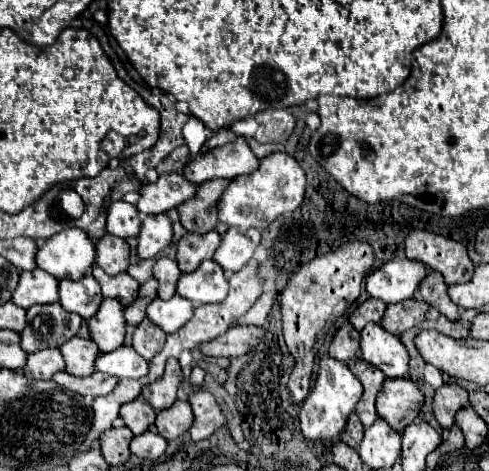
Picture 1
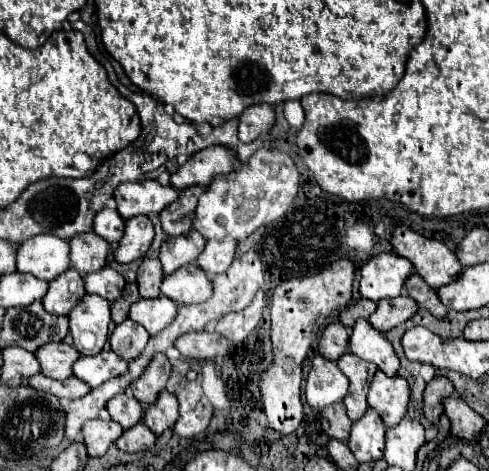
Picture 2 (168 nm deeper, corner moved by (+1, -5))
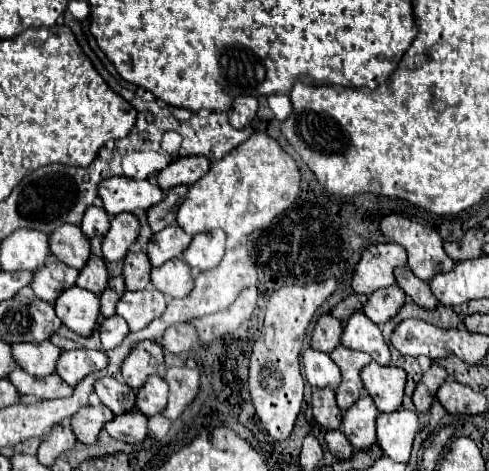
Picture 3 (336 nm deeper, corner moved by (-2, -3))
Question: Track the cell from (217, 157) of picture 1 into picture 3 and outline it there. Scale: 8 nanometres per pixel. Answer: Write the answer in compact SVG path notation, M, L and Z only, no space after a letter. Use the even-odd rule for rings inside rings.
M197 156L177 158L157 174L157 184L161 190L169 190L179 184L191 186L209 170L209 166L211 166L209 158L197 158Z

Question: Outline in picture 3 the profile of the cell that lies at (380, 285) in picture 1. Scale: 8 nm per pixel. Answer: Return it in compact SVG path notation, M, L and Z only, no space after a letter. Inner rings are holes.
M383 242L369 246L359 264L355 266L353 274L353 290L357 294L373 294L379 288L393 286L395 280L395 268L407 264L407 254L399 244Z

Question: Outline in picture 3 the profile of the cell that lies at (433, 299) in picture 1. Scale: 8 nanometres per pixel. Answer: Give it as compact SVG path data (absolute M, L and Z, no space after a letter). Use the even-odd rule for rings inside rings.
M407 266L397 268L397 270L395 270L395 278L397 278L397 284L405 290L405 294L413 298L415 304L419 304L419 306L423 306L423 308L429 308L429 310L437 308L439 302L437 302L437 298L433 296L433 292L429 290L429 284L423 282L421 278L417 278Z

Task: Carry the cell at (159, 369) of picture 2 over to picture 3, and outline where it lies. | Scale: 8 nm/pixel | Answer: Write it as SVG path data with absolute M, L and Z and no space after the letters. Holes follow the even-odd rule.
M143 340L131 350L129 358L125 358L121 366L121 376L127 382L127 386L131 386L137 392L139 386L145 386L149 376L157 374L159 364L163 364L161 346L157 342Z

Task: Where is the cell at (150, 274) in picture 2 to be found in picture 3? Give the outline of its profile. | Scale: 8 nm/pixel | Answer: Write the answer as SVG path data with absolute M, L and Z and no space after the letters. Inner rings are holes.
M131 250L125 256L125 266L123 266L123 276L127 290L143 290L149 286L149 274L151 274L151 262L145 252Z

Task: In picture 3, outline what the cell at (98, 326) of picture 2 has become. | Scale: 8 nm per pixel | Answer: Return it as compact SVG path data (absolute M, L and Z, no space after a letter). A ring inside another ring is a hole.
M79 286L63 290L53 306L59 320L79 336L89 338L99 324L99 296Z

